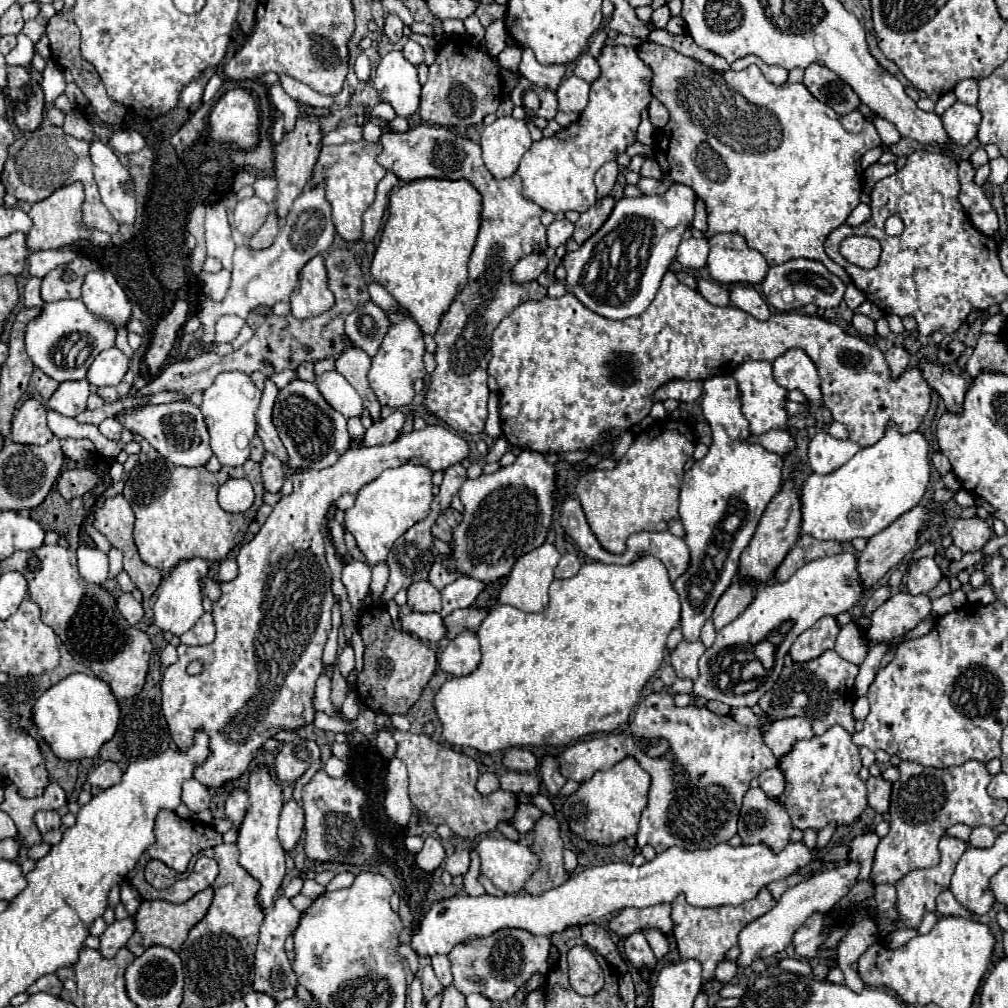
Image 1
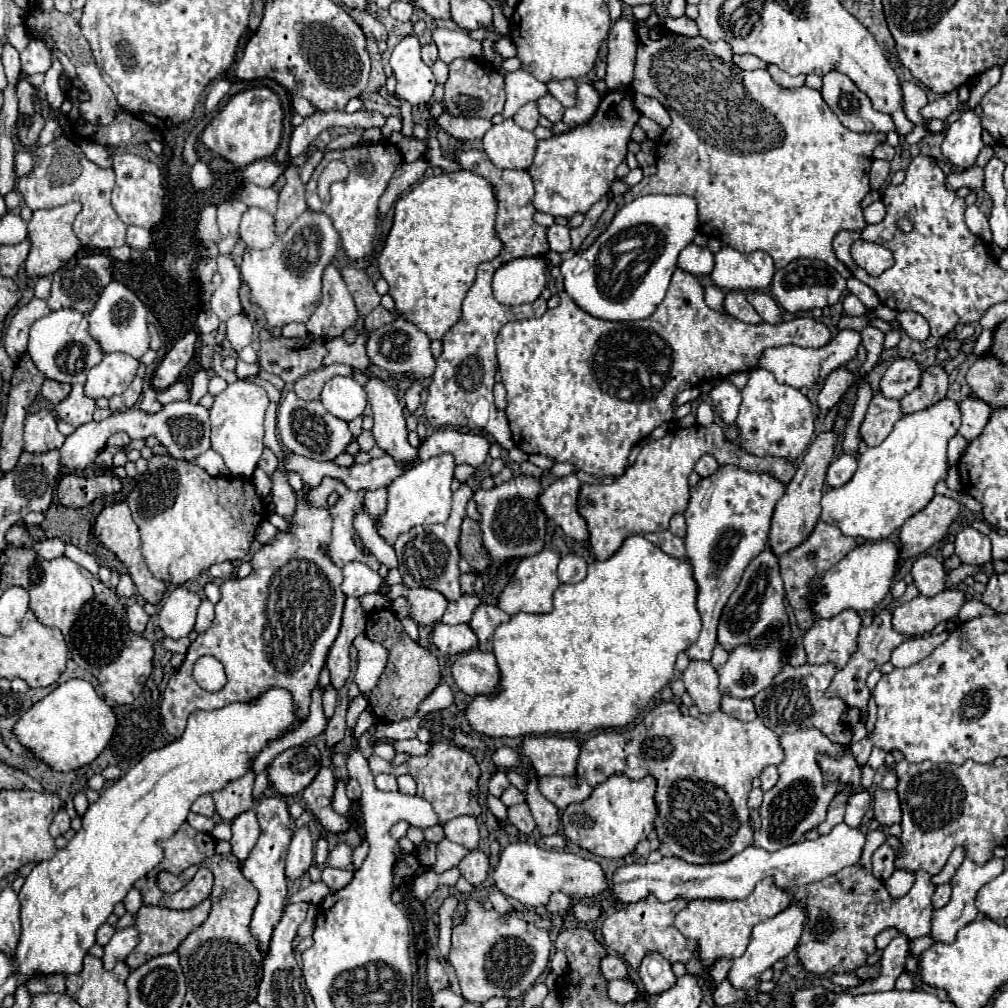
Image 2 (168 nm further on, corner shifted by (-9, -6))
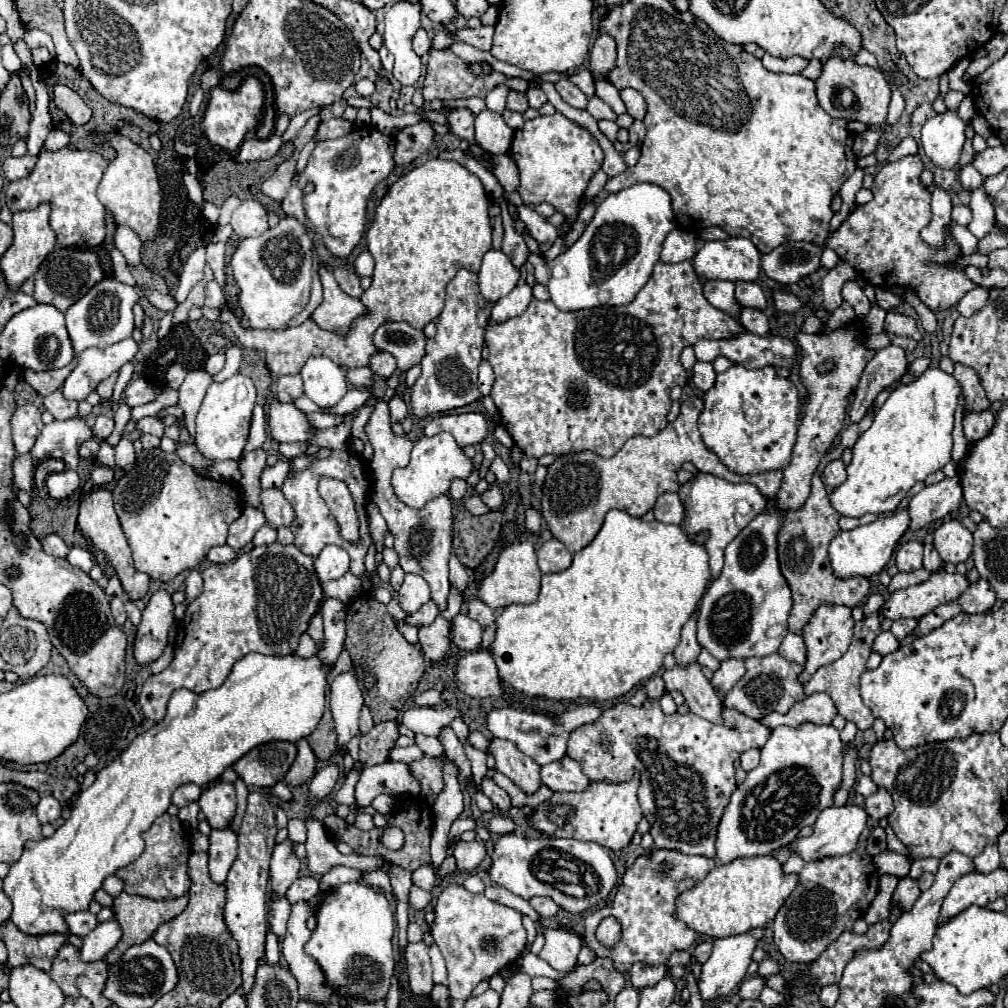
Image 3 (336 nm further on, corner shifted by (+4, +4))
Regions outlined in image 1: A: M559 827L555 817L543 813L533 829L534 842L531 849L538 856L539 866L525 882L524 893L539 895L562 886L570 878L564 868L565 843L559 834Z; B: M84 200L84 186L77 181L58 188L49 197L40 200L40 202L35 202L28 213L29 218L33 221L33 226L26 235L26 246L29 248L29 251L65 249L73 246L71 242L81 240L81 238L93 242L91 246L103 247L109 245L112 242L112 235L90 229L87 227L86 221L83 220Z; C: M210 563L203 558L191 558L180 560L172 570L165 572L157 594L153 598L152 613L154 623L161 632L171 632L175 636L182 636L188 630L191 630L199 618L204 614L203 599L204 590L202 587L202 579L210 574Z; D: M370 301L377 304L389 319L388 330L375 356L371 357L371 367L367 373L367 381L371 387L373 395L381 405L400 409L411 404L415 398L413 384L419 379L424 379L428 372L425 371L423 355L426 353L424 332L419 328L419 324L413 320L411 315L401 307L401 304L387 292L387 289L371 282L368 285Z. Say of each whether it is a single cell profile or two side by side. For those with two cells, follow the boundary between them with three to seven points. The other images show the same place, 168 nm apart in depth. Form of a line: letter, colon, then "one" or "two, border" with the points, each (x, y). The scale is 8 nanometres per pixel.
A: one
B: one
C: one
D: one

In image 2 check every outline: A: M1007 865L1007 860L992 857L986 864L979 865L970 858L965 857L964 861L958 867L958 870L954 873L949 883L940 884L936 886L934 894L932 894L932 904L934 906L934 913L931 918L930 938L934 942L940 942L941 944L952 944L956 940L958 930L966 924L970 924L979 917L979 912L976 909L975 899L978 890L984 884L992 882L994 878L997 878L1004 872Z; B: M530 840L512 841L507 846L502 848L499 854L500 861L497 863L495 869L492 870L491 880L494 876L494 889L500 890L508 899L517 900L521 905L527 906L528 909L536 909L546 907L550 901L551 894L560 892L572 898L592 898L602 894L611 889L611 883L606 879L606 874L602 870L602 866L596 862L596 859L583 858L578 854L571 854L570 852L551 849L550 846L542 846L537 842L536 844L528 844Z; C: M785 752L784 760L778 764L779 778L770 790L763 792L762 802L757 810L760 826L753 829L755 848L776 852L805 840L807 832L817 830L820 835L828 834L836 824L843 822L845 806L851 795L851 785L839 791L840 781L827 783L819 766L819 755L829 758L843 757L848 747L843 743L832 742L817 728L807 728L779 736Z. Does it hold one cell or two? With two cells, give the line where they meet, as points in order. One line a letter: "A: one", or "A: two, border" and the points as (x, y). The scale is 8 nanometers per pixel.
A: two, border (949, 882), (951, 890), (948, 900), (943, 906), (935, 909)
B: one
C: two, border (838, 790), (827, 807), (825, 818), (816, 828)

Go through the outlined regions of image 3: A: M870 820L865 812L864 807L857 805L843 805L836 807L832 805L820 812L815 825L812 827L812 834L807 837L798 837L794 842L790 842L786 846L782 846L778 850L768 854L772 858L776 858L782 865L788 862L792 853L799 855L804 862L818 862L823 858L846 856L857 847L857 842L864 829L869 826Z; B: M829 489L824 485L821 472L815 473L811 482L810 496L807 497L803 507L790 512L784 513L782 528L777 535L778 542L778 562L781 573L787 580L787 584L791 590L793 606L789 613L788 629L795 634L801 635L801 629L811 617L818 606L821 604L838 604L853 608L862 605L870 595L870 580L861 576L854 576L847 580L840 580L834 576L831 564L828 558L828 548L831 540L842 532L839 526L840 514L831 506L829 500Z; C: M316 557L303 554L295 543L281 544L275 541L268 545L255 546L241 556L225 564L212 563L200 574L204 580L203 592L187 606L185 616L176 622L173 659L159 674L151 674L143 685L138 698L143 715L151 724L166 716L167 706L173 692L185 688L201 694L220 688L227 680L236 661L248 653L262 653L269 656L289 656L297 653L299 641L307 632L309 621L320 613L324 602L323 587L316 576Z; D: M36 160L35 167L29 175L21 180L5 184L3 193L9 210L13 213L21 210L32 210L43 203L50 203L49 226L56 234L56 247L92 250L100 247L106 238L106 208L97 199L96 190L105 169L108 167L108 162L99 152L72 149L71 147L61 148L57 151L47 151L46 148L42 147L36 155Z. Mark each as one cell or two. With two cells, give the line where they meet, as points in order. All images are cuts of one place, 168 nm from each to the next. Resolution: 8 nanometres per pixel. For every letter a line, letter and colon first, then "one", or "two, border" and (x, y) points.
A: one
B: one
C: one
D: one

